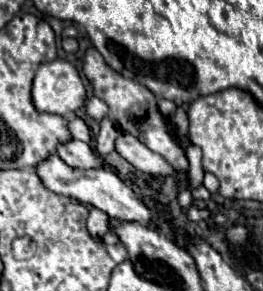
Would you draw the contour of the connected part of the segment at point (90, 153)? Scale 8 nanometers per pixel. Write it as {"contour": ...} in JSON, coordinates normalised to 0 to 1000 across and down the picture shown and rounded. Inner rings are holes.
{"contour":[[[274,478],[266,491],[243,491],[221,505],[221,533],[243,560],[289,581],[403,581],[418,588],[418,567],[357,519],[342,498]]]}

